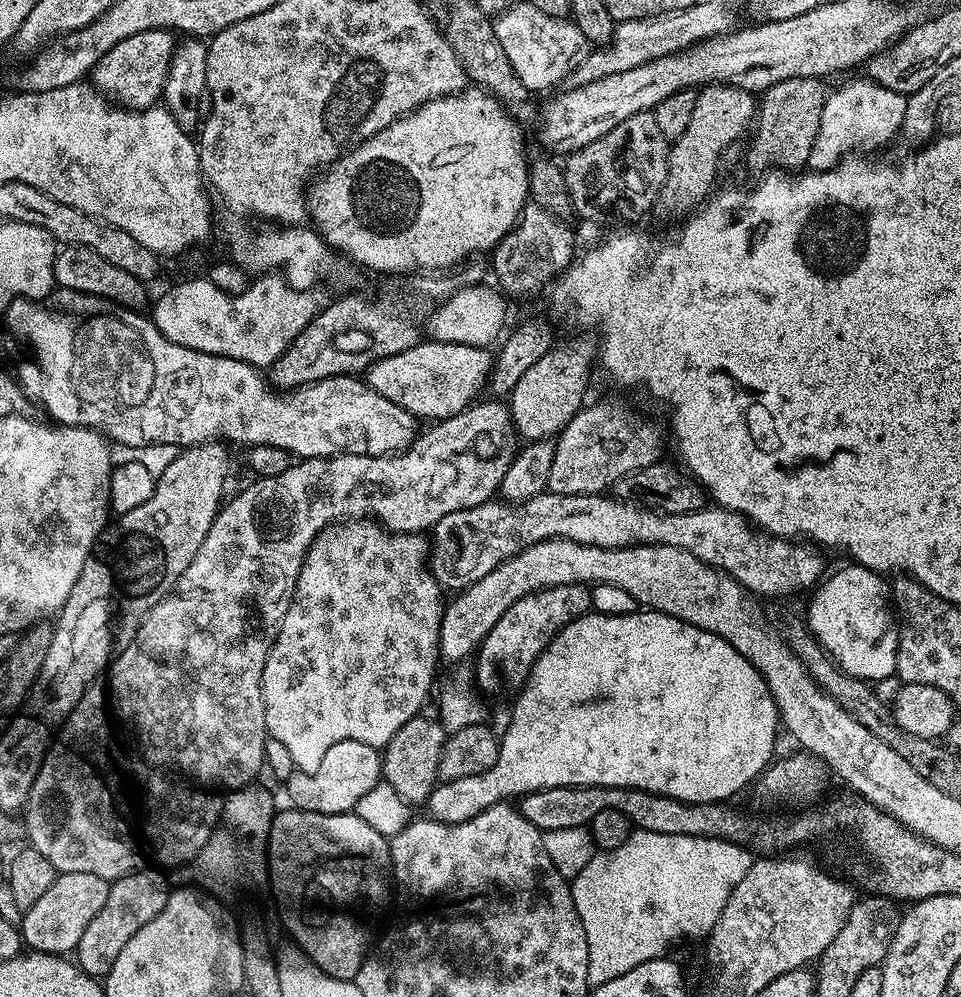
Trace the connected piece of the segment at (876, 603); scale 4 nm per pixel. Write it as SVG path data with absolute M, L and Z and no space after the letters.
M849 563L847 567L829 575L811 593L806 615L808 629L846 674L869 682L895 677L900 629L890 603L889 585L879 572L860 564Z

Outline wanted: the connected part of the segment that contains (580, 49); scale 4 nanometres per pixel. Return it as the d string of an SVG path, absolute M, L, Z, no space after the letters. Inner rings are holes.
M517 2L514 7L499 13L494 23L498 42L502 42L502 50L506 50L506 58L510 58L514 74L522 78L522 86L526 86L532 94L563 85L590 51L586 34L582 34L571 19L546 14L531 2Z

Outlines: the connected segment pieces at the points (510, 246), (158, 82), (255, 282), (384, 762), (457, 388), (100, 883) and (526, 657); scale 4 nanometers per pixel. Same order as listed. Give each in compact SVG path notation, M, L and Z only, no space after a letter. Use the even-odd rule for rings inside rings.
M531 202L524 205L520 212L520 217L516 221L515 227L511 229L493 248L492 268L495 276L498 278L497 285L503 293L509 297L526 296L538 291L542 286L549 284L560 275L571 263L573 263L574 254L574 234L571 228L561 217L550 214L548 210L533 204Z
M151 28L130 38L122 38L118 46L102 54L102 58L93 66L91 83L97 92L103 92L129 110L153 107L164 94L164 83L172 65L172 53L178 47L175 38L177 39L167 28Z
M264 274L253 279L248 289L237 296L226 294L218 290L214 282L200 278L200 280L184 280L181 284L166 289L157 300L155 297L150 308L150 319L167 340L178 342L178 346L186 346L202 354L244 360L247 364L264 370L288 349L290 342L294 342L294 338L298 338L298 334L306 330L306 326L310 326L310 322L320 313L325 303L326 297L320 293L320 290L292 288L280 274Z
M421 714L410 718L394 738L382 749L380 771L383 783L388 784L409 806L423 805L440 780L438 761L442 758L442 746L446 739L444 725L439 719Z
M422 340L410 350L372 364L366 373L366 382L378 394L402 406L417 419L435 422L469 407L479 397L478 392L489 383L493 367L494 356L488 348Z
M59 873L50 890L43 894L34 906L23 911L23 920L18 927L23 943L33 952L45 952L51 956L67 957L75 953L78 942L82 942L82 934L86 934L86 926L90 926L90 922L94 922L94 917L98 915L98 910L106 906L109 887L110 881L106 878L98 878L98 874Z
M586 584L550 586L526 594L514 602L494 622L494 630L486 634L475 653L474 684L485 697L508 696L519 693L528 681L534 662L546 650L548 643L574 618L584 616L592 608L592 589Z

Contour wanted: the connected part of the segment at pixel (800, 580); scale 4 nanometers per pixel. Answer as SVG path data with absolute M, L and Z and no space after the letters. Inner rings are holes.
M547 490L537 492L528 500L501 502L493 498L485 504L443 515L430 534L429 568L443 589L450 588L452 592L461 592L474 586L478 578L486 578L486 574L490 574L490 570L494 570L502 562L514 558L522 550L543 540L569 540L603 548L628 548L631 544L678 546L694 554L694 558L727 572L741 586L760 598L788 596L791 592L802 591L803 588L811 589L825 575L824 560L820 557L822 552L819 547L808 542L797 542L792 538L769 536L767 532L753 527L747 516L741 516L740 513L732 512L728 508L705 506L686 514L666 514L645 508L636 502L617 500L608 494L567 496Z

